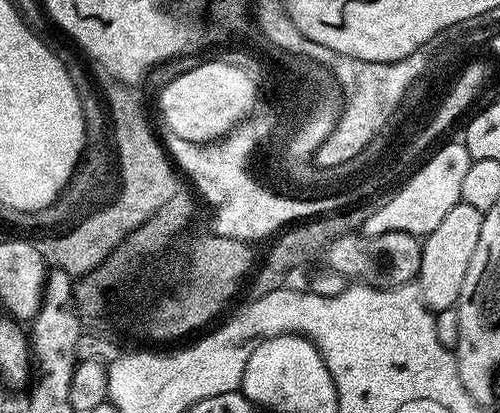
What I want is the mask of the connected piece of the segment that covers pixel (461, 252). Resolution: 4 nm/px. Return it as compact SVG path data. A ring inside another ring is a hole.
M460 202L453 206L453 210L449 210L449 214L445 214L445 218L441 218L437 230L427 233L422 241L423 253L417 277L417 292L423 305L431 309L432 313L454 309L458 305L461 282L465 282L465 270L469 266L469 258L473 258L482 225L483 213Z

